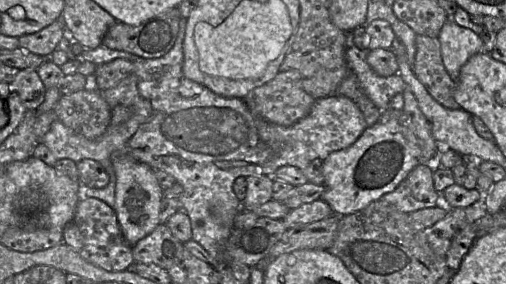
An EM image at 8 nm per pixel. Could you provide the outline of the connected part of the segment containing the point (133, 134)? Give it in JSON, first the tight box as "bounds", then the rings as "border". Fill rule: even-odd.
{"bounds":[42,18,368,263],"border":[[[181,18],[179,22],[179,32],[178,32],[178,35],[177,35],[177,38],[176,38],[176,41],[173,47],[167,54],[165,54],[164,56],[160,58],[142,59],[141,57],[138,57],[129,52],[109,49],[105,47],[103,44],[101,44],[96,49],[85,49],[80,54],[80,59],[92,62],[96,65],[107,63],[115,59],[126,59],[126,60],[130,60],[134,62],[134,70],[128,77],[123,79],[117,86],[113,88],[99,91],[101,96],[104,98],[104,100],[107,102],[107,104],[110,106],[111,109],[113,109],[114,107],[118,105],[126,106],[130,109],[131,116],[126,122],[120,125],[113,126],[109,124],[106,132],[100,138],[95,139],[95,140],[89,140],[83,135],[80,135],[74,132],[72,129],[66,127],[60,121],[54,121],[49,131],[43,137],[42,142],[48,147],[48,149],[52,152],[52,154],[55,156],[57,160],[71,159],[75,163],[78,163],[79,161],[84,160],[84,159],[92,159],[92,160],[99,162],[109,175],[109,183],[103,188],[91,188],[86,185],[81,185],[82,186],[82,197],[100,199],[104,201],[105,203],[107,203],[114,210],[115,210],[115,201],[116,201],[116,197],[115,197],[116,175],[115,175],[115,172],[112,166],[112,158],[114,158],[115,156],[129,155],[133,157],[134,159],[149,165],[153,170],[163,170],[167,172],[168,174],[172,175],[175,178],[176,182],[180,183],[183,187],[183,192],[181,196],[179,197],[179,199],[181,202],[181,210],[185,211],[188,214],[190,221],[191,221],[192,239],[198,242],[208,252],[208,254],[213,259],[215,259],[218,263],[224,263],[224,250],[226,247],[226,241],[234,228],[234,219],[236,215],[242,210],[242,201],[236,197],[234,190],[233,190],[234,181],[238,177],[248,177],[252,175],[253,176],[266,175],[266,176],[272,177],[274,180],[277,180],[275,178],[275,172],[280,167],[283,167],[286,165],[295,166],[304,171],[304,169],[308,167],[314,159],[320,158],[322,160],[325,160],[332,152],[346,149],[349,146],[351,146],[360,137],[360,135],[363,133],[363,131],[368,126],[358,106],[351,99],[345,96],[329,95],[327,97],[315,100],[314,105],[312,106],[310,112],[308,113],[306,117],[304,117],[303,119],[301,119],[300,121],[298,121],[292,126],[284,127],[281,125],[276,125],[276,124],[267,122],[261,118],[256,117],[249,110],[249,108],[247,107],[243,99],[226,98],[226,97],[217,95],[211,90],[209,90],[208,88],[206,88],[205,86],[186,78],[182,70],[183,60],[184,60],[183,42],[184,42],[184,37],[185,37],[185,32],[186,32],[186,24],[187,24],[187,19]]]}

